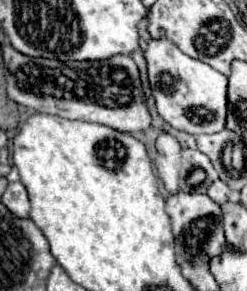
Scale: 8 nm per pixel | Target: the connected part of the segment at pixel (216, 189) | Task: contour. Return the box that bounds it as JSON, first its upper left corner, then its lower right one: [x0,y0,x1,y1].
[207,180,231,206]

